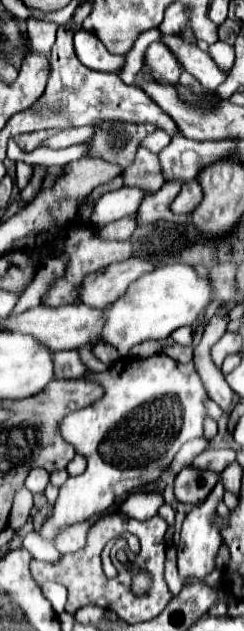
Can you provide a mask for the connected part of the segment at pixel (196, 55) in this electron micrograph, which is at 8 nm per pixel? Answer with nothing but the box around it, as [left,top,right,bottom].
[162,35,226,91]

